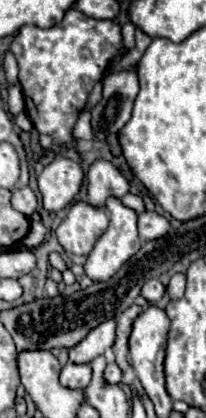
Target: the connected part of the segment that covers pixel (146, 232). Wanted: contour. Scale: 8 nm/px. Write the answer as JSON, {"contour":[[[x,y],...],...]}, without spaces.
{"contour":[[[144,211],[138,217],[138,231],[140,231],[140,239],[142,241],[152,241],[158,237],[164,237],[170,229],[170,223],[166,217],[158,215],[156,211]]]}

